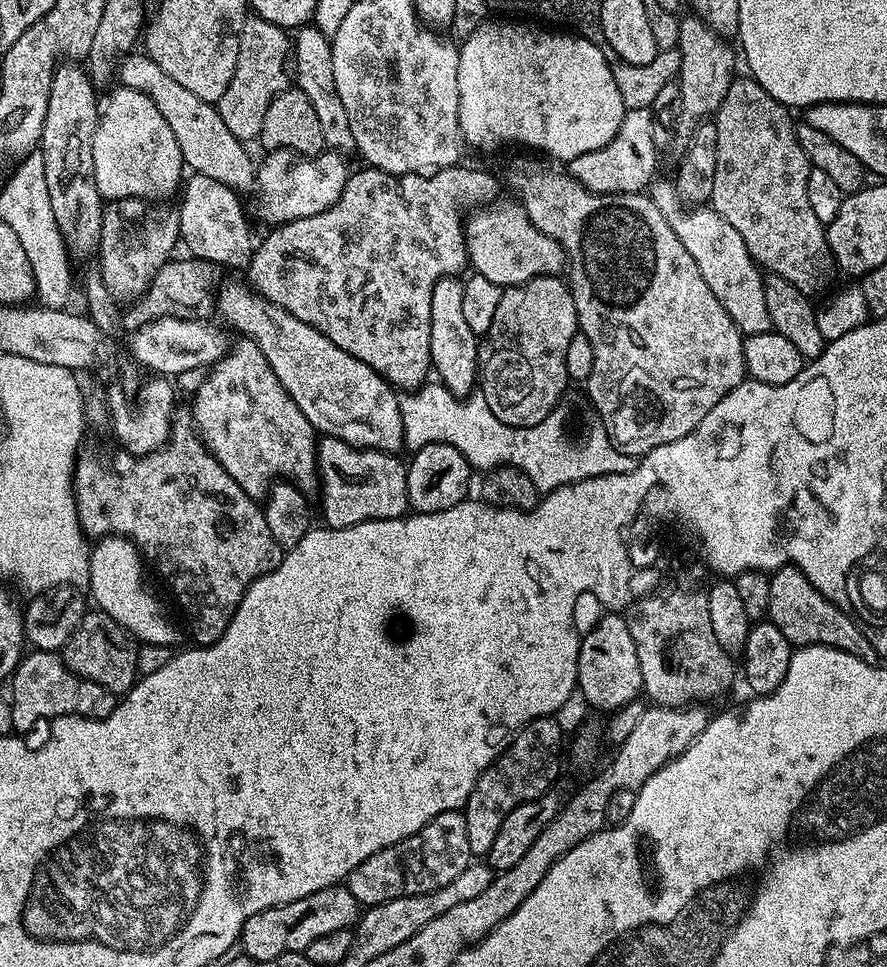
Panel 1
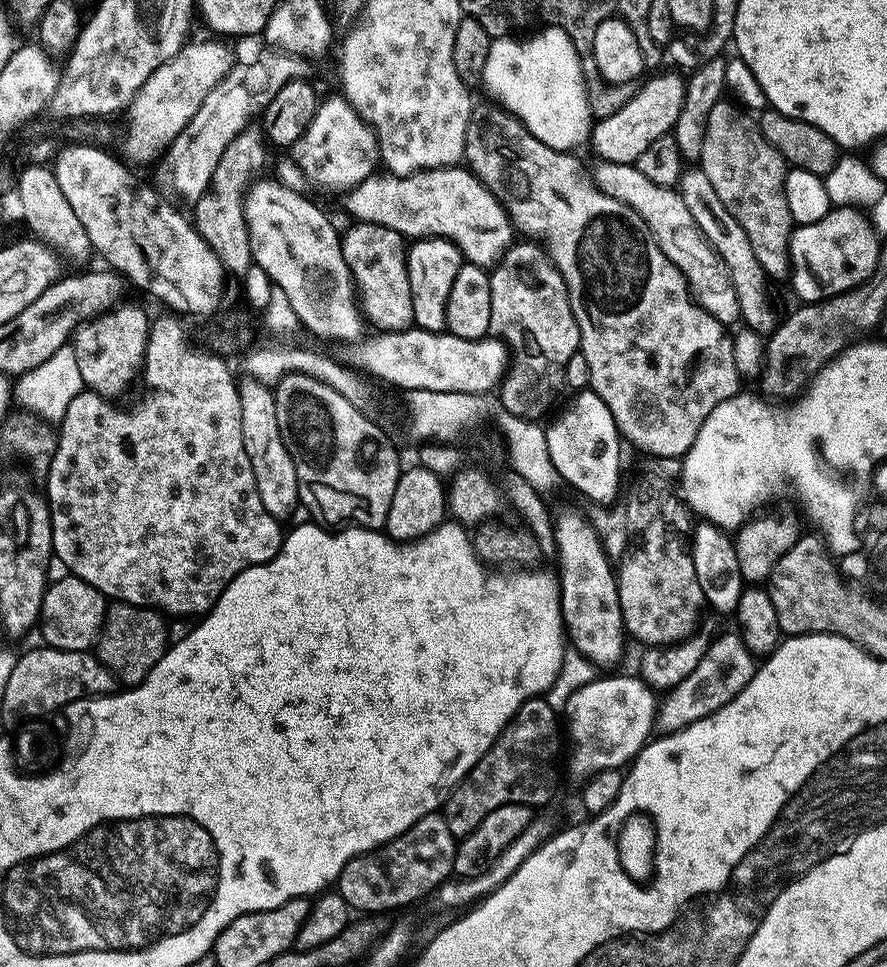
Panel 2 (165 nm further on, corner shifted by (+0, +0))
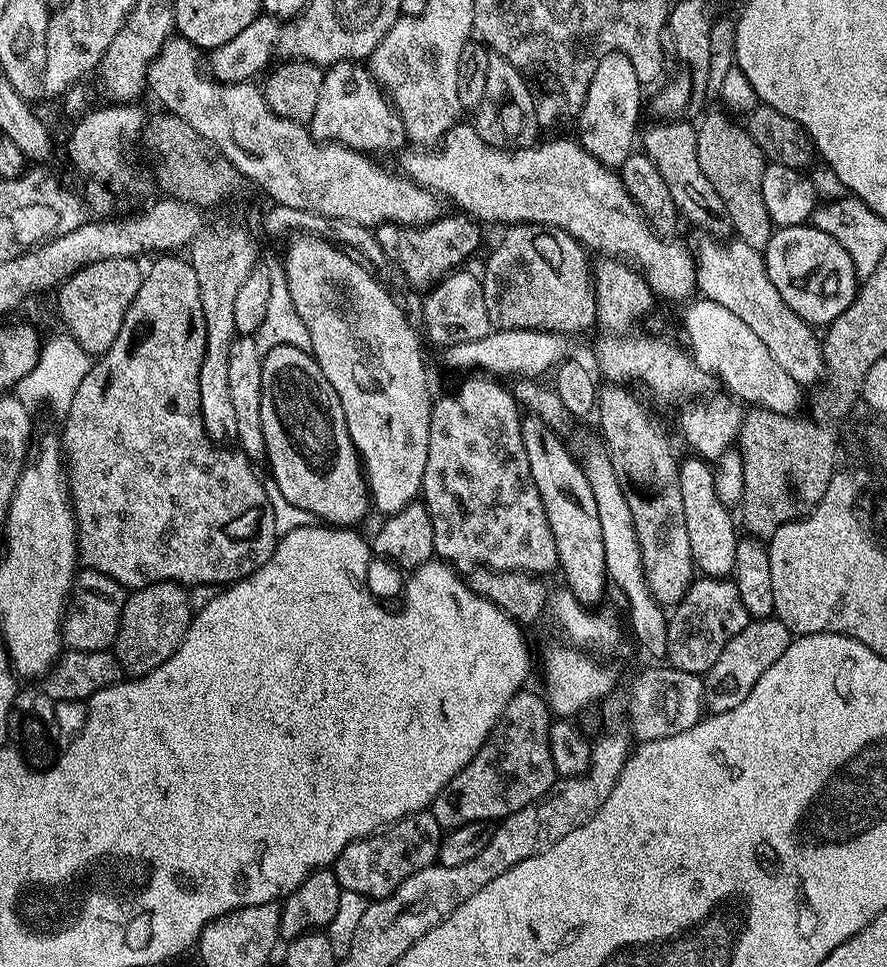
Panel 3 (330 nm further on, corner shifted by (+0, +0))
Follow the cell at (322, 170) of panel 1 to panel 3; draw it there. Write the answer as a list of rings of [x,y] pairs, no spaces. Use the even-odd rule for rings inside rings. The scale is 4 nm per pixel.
[[[360,62],[333,64],[325,71],[322,90],[318,94],[318,107],[310,121],[310,131],[318,141],[344,144],[365,154],[403,149],[403,144],[408,140],[396,108],[384,95],[384,89],[377,84],[371,72]]]

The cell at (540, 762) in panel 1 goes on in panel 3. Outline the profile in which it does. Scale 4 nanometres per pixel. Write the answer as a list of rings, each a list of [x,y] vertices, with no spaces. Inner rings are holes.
[[[521,690],[514,694],[514,698],[500,716],[500,721],[492,727],[486,742],[482,742],[476,757],[458,774],[454,774],[454,778],[450,778],[450,782],[446,782],[443,790],[433,798],[430,811],[441,829],[461,828],[470,822],[499,822],[535,800],[541,800],[556,783],[558,777],[554,758],[550,758],[550,726],[554,716],[539,691],[528,691]]]

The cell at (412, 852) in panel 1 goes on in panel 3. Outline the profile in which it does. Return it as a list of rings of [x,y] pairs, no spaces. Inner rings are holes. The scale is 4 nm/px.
[[[425,810],[403,816],[379,834],[350,842],[346,850],[338,854],[334,865],[341,889],[362,894],[369,902],[386,898],[394,894],[410,874],[418,874],[418,870],[426,870],[439,861],[441,839],[439,822],[430,810]]]

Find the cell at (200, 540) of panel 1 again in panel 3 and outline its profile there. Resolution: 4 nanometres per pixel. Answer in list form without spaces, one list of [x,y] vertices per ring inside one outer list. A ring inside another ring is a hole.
[[[164,254],[153,262],[149,268],[146,268],[146,275],[142,286],[138,286],[138,294],[134,298],[134,302],[130,306],[130,310],[126,310],[126,318],[122,322],[122,330],[118,330],[118,338],[114,338],[114,342],[110,346],[110,350],[103,353],[91,365],[89,373],[86,374],[81,384],[78,385],[78,390],[74,393],[74,400],[70,403],[70,410],[66,416],[63,417],[64,432],[62,431],[62,447],[66,457],[66,467],[68,469],[68,491],[72,494],[72,509],[76,515],[76,546],[78,549],[78,560],[81,565],[93,568],[96,572],[106,574],[110,578],[114,578],[119,584],[123,584],[125,589],[135,590],[144,588],[148,584],[154,582],[162,582],[163,580],[173,580],[176,584],[191,586],[194,584],[215,584],[217,586],[227,586],[235,584],[236,581],[244,579],[254,570],[258,570],[270,558],[270,554],[274,554],[276,549],[276,541],[278,533],[276,530],[276,523],[274,522],[274,510],[270,498],[264,489],[264,480],[261,477],[256,477],[253,461],[249,460],[243,452],[233,450],[233,452],[223,452],[223,447],[217,446],[213,440],[208,436],[208,431],[204,428],[202,422],[202,414],[200,413],[200,398],[198,396],[198,372],[202,370],[202,358],[206,354],[206,318],[202,318],[202,298],[198,290],[198,274],[194,274],[194,266],[187,259],[179,260],[179,255]]]

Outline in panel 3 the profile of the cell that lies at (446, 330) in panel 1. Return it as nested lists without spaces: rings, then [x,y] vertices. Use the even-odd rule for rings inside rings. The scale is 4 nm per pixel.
[[[455,214],[456,216],[441,215],[440,219],[413,226],[410,224],[381,224],[375,229],[377,242],[382,246],[387,259],[393,264],[396,263],[396,268],[409,280],[412,284],[424,284],[423,286],[431,286],[437,280],[444,279],[449,273],[457,271],[461,267],[460,264],[467,256],[472,256],[476,252],[476,247],[480,244],[480,228],[481,225],[477,221],[469,218],[464,214]]]

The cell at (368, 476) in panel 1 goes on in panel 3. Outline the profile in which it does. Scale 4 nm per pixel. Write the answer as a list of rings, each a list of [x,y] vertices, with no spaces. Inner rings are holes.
[[[279,344],[263,353],[262,362],[262,438],[270,479],[282,490],[282,498],[296,508],[306,510],[309,517],[328,526],[356,526],[370,512],[370,497],[362,471],[360,455],[356,453],[350,430],[334,394],[334,386],[326,382],[326,374],[318,366],[311,351],[298,346]]]

